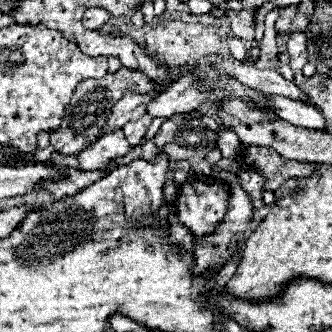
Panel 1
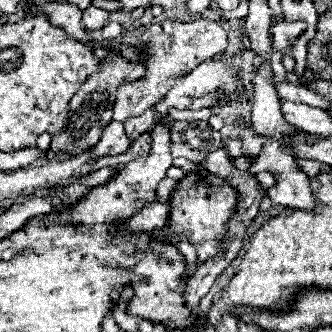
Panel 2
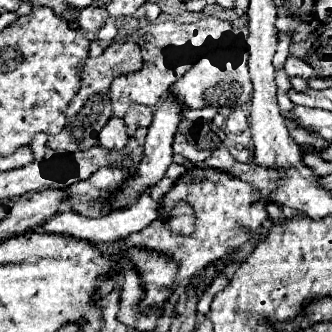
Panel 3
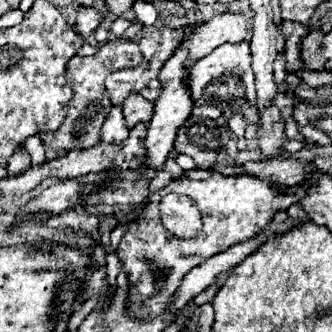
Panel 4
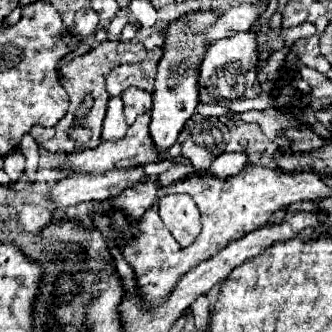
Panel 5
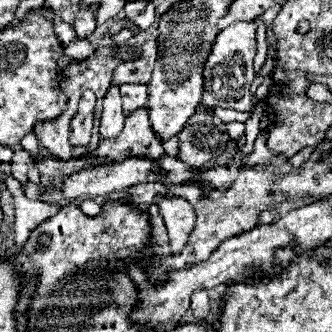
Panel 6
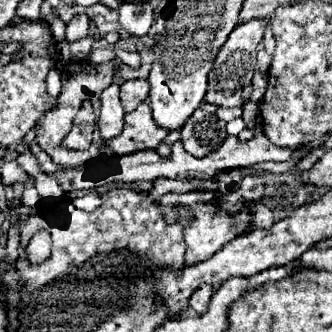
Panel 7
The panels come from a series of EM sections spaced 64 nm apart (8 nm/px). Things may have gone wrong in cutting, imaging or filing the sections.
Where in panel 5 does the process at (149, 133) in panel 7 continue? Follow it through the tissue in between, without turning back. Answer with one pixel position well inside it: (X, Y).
(138, 148)

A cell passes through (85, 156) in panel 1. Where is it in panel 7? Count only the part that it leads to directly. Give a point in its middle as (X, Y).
(112, 119)

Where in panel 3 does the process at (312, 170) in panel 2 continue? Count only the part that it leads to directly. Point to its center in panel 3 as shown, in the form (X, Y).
(321, 168)

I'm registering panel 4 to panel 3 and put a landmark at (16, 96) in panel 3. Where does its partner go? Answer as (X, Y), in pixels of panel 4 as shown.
(17, 95)

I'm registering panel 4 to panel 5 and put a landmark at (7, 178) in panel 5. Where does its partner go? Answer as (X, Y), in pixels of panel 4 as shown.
(12, 178)

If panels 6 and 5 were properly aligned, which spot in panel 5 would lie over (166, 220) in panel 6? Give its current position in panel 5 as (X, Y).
(169, 220)

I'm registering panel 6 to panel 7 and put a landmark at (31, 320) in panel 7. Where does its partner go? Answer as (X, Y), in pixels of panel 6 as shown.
(27, 320)

